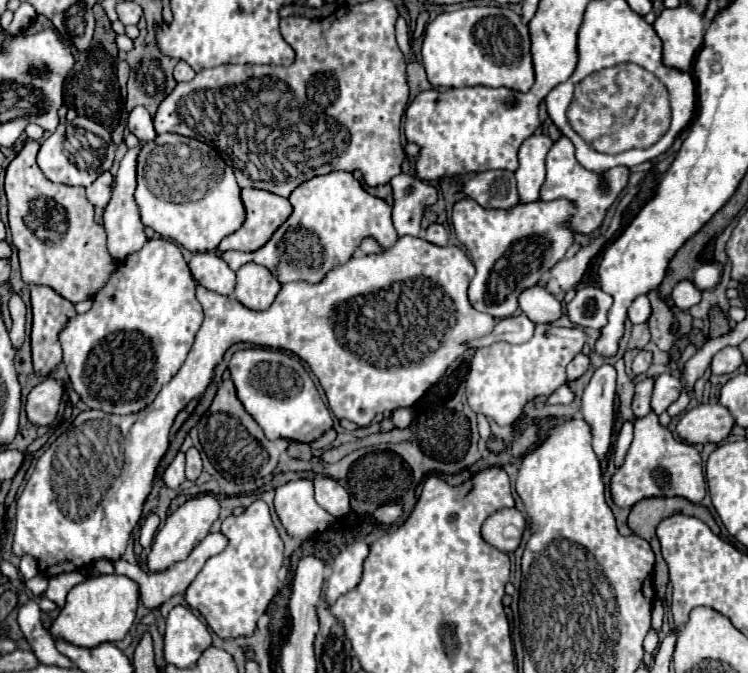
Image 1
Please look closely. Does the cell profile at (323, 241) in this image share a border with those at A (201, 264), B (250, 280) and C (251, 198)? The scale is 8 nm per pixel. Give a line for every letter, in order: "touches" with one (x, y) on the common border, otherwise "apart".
A: touches (227, 264)
B: touches (264, 267)
C: touches (272, 234)

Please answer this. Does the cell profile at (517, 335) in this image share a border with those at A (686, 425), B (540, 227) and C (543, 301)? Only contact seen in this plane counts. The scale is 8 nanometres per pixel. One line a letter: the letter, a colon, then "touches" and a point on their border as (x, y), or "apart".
A: apart
B: touches (507, 317)
C: touches (527, 317)

